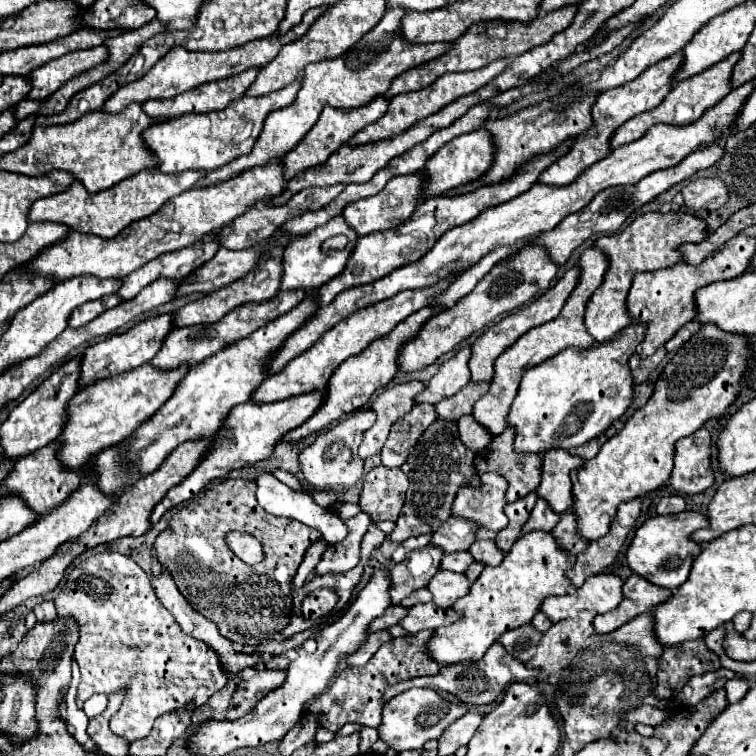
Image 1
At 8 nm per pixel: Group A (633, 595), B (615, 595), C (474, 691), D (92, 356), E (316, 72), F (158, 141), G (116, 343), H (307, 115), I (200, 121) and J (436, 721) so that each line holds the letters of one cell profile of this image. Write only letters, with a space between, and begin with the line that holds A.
A
B
C
D G
E H
F I
J

